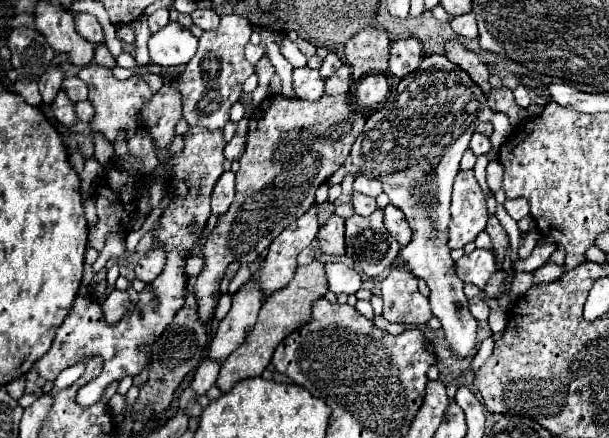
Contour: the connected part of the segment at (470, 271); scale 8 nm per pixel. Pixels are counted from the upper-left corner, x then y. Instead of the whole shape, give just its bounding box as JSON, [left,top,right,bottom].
[454,248,496,290]

